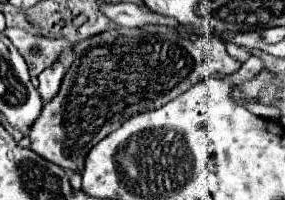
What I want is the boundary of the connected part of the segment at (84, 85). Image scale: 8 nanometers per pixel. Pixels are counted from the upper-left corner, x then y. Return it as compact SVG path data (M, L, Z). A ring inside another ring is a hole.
M146 25L144 29L118 27L116 31L100 33L98 37L74 45L72 53L74 53L74 61L62 81L58 95L54 97L54 101L50 101L50 105L44 105L42 117L38 117L28 137L32 141L30 147L34 153L38 153L46 161L66 171L70 169L78 173L84 171L84 161L88 151L96 143L100 143L106 135L116 131L130 117L144 111L160 109L162 105L176 99L192 85L210 77L224 79L226 75L234 73L240 67L240 63L226 53L226 45L222 43L222 39L214 35L192 35L192 39L188 39L186 35L170 27L158 27L158 25Z

